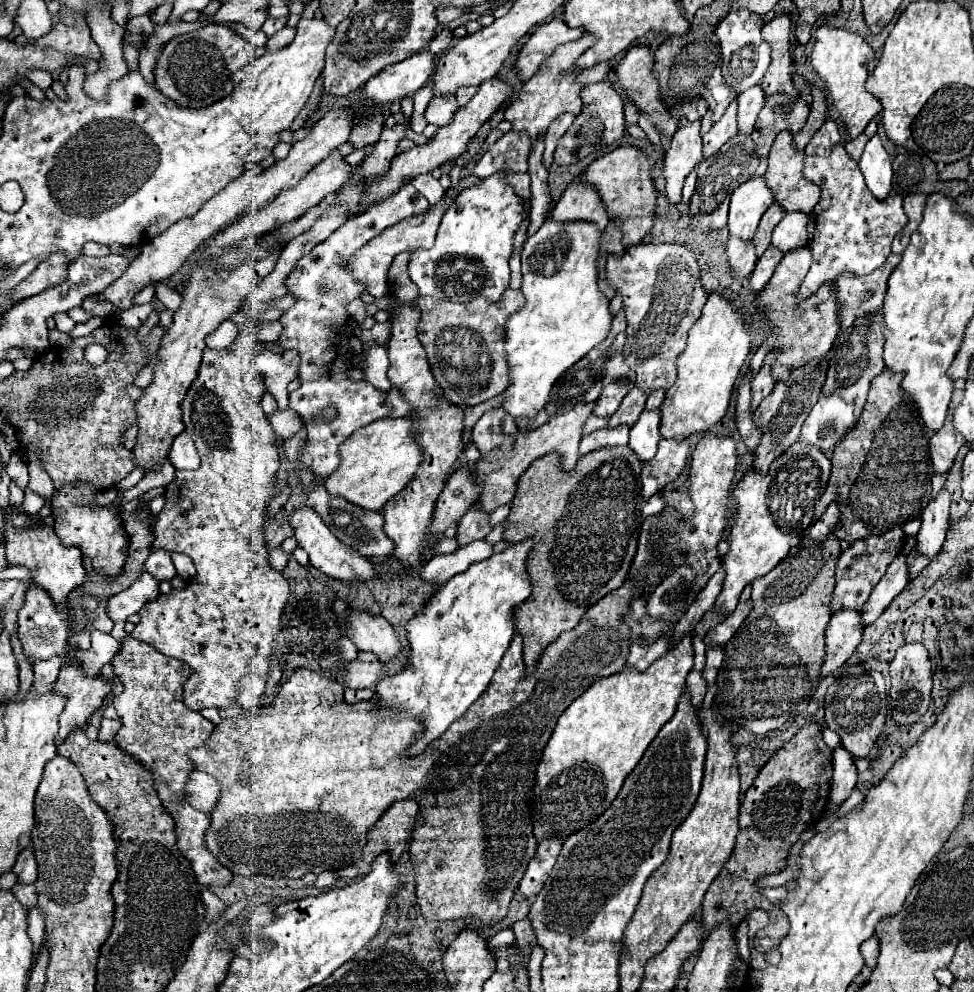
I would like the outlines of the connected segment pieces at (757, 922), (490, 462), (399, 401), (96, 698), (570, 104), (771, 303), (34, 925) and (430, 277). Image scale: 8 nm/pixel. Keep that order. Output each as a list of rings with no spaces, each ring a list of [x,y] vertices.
[[[753,909],[747,917],[749,917],[749,939],[753,939],[753,935],[759,929],[763,929],[763,927],[769,925],[769,915],[765,911],[761,911],[761,909]]]
[[[575,403],[571,409],[561,409],[557,411],[545,425],[535,427],[535,429],[525,429],[519,431],[515,435],[515,443],[511,451],[503,451],[503,449],[495,449],[489,451],[487,455],[483,455],[483,459],[479,461],[479,465],[475,467],[477,471],[477,479],[481,479],[483,489],[479,495],[479,503],[485,511],[495,511],[499,505],[503,503],[511,503],[517,491],[517,479],[519,475],[541,455],[547,453],[561,453],[565,467],[571,471],[579,459],[579,441],[583,437],[583,427],[587,417],[593,413],[595,403]]]
[[[391,387],[389,389],[389,403],[393,407],[393,415],[391,417],[403,417],[403,415],[409,415],[409,401],[401,395],[401,391],[397,387]]]
[[[79,661],[63,663],[59,677],[55,681],[55,689],[67,695],[67,705],[59,715],[59,733],[55,743],[61,743],[71,729],[85,727],[91,713],[103,703],[103,697],[111,691],[111,683],[103,681],[97,675],[87,677]]]
[[[583,35],[581,39],[577,41],[571,41],[571,43],[565,43],[561,47],[555,49],[555,53],[539,67],[539,71],[525,83],[525,89],[521,89],[521,93],[517,95],[515,103],[511,103],[507,109],[505,109],[505,119],[513,125],[513,131],[527,131],[531,141],[537,139],[539,133],[547,131],[547,127],[551,125],[553,119],[557,119],[561,113],[569,111],[573,115],[577,115],[581,111],[581,97],[579,97],[579,91],[581,91],[581,83],[577,81],[577,73],[567,73],[569,69],[575,67],[577,59],[581,53],[585,53],[591,45],[597,43],[597,37],[595,35]]]
[[[799,247],[789,251],[781,265],[775,269],[769,285],[761,291],[759,295],[759,309],[765,313],[769,323],[779,329],[777,333],[777,343],[773,349],[781,349],[783,355],[777,357],[773,363],[773,371],[777,381],[785,379],[791,369],[797,365],[805,365],[805,361],[811,359],[821,359],[833,345],[837,333],[839,333],[839,303],[835,299],[833,291],[833,281],[823,283],[817,293],[809,295],[809,299],[803,299],[797,303],[799,287],[809,271],[811,265],[811,251],[807,247]]]
[[[37,905],[29,907],[29,937],[35,945],[35,957],[39,949],[43,947],[43,937],[45,937],[45,915]]]
[[[505,169],[461,191],[441,219],[435,245],[411,253],[409,277],[419,287],[419,295],[435,295],[437,299],[457,295],[459,303],[469,303],[479,295],[497,301],[509,287],[513,239],[523,221],[525,205],[507,183]]]

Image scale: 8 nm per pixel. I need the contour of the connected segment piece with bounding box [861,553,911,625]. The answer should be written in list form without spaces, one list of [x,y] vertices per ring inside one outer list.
[[[899,553],[895,557],[895,561],[889,565],[887,573],[883,575],[883,579],[873,589],[871,597],[867,599],[867,603],[865,603],[863,611],[861,611],[863,625],[873,623],[885,611],[885,607],[907,587],[909,581],[911,581],[911,577],[909,577],[907,555],[905,553]]]

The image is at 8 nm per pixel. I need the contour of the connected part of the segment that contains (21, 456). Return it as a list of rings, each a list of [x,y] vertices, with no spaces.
[[[13,453],[13,457],[9,459],[9,465],[7,465],[7,473],[13,481],[19,483],[21,489],[27,487],[29,483],[29,473],[27,473],[27,461],[25,461],[25,453]]]

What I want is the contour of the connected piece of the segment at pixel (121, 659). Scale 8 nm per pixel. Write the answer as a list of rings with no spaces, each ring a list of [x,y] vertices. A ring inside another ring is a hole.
[[[131,636],[121,643],[111,664],[124,687],[123,693],[115,695],[113,699],[113,705],[123,723],[123,727],[115,737],[119,749],[133,755],[153,773],[159,799],[175,819],[177,847],[189,859],[197,875],[197,881],[207,887],[227,885],[231,881],[231,871],[225,869],[215,859],[215,855],[209,853],[205,845],[205,833],[211,825],[211,819],[209,815],[193,809],[189,801],[185,801],[185,785],[189,781],[191,771],[195,769],[187,751],[203,747],[215,729],[201,713],[185,709],[181,701],[183,683],[185,677],[189,677],[189,665],[185,665],[175,657],[167,657],[155,651],[151,645]]]

